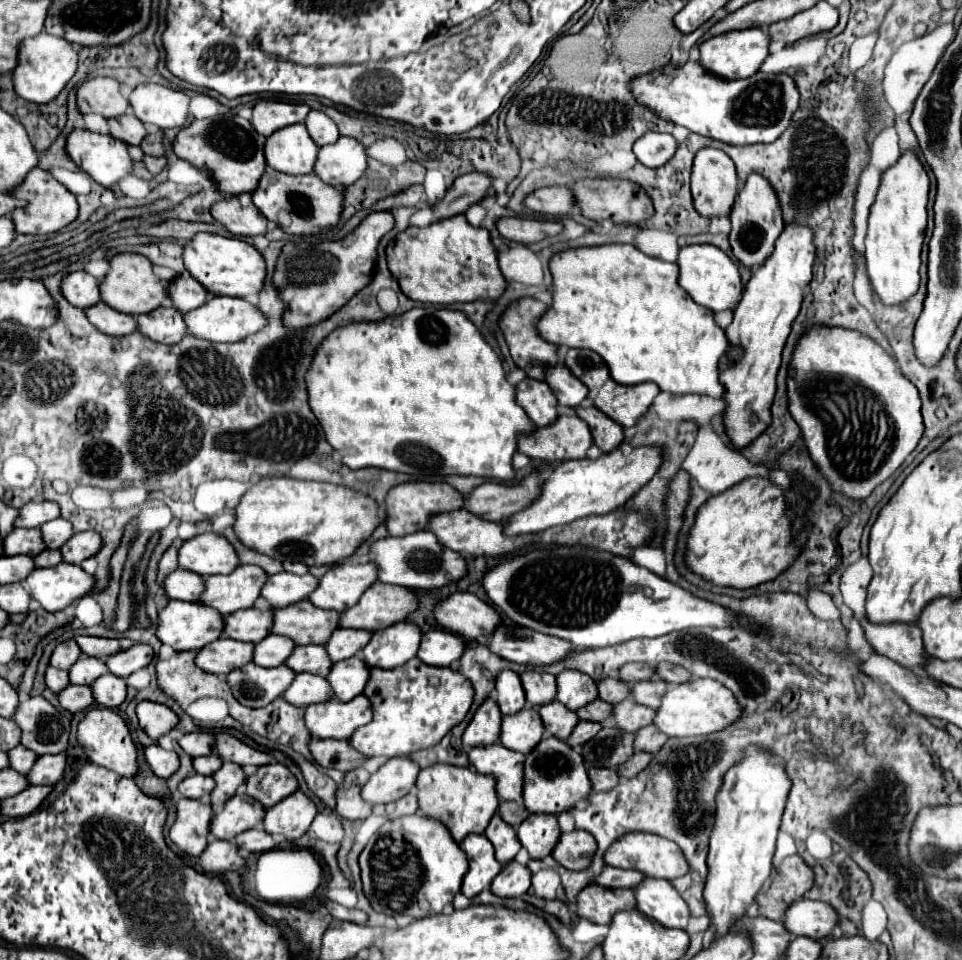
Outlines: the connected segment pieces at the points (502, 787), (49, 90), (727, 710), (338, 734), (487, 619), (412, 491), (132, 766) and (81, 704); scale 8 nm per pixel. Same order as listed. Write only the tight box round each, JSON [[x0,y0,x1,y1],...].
[[469,743,525,801],[13,33,77,103],[653,679,741,737],[305,695,371,739],[433,591,501,639],[385,481,463,537],[77,707,137,777],[57,685,93,713]]

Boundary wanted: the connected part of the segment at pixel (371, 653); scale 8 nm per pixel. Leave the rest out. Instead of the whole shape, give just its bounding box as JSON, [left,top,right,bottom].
[361,621,421,669]

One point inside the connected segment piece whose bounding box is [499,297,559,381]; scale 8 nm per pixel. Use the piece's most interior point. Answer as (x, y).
(531, 352)

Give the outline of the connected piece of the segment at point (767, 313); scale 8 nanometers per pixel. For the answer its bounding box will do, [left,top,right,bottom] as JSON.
[721,221,815,447]

